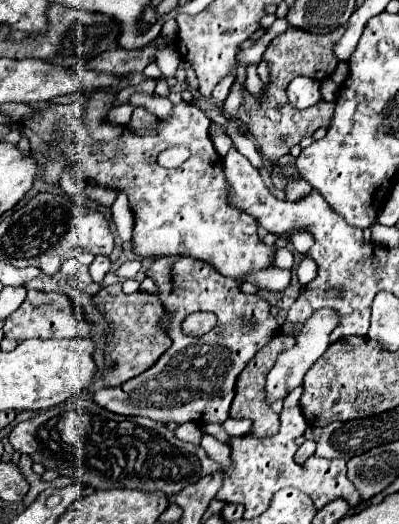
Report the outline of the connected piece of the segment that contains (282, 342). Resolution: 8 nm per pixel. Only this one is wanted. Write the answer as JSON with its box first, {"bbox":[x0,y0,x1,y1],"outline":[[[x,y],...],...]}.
{"bbox":[229,335,295,438],"outline":[[[287,335],[271,337],[269,343],[263,349],[257,351],[257,355],[253,357],[253,361],[249,361],[249,365],[245,365],[245,369],[241,371],[241,377],[237,377],[237,389],[235,389],[235,397],[233,397],[233,403],[231,403],[229,417],[252,421],[253,428],[249,435],[255,438],[271,437],[271,435],[275,435],[279,431],[279,415],[273,413],[273,409],[269,409],[267,403],[265,403],[265,381],[263,381],[263,373],[269,373],[274,366],[277,355],[283,349],[289,349],[293,345],[295,345],[293,337],[287,337]]]}

